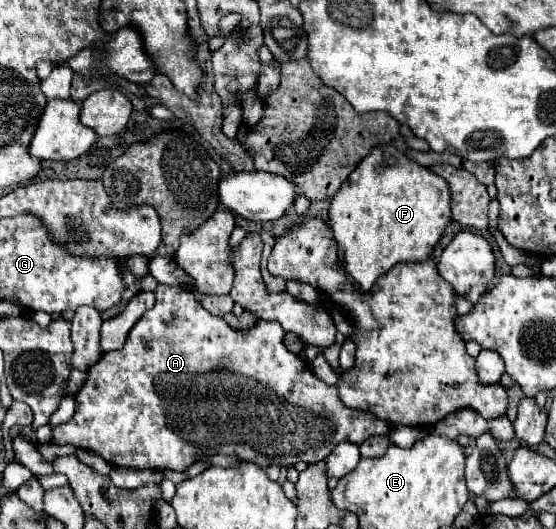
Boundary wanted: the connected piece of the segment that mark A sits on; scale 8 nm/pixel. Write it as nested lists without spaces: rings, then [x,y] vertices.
[[[158,285],[154,293],[156,293],[156,305],[154,305],[154,309],[150,309],[150,313],[144,313],[140,317],[138,325],[134,325],[134,329],[128,333],[124,347],[120,351],[102,353],[102,357],[88,369],[88,377],[86,377],[84,385],[80,387],[80,391],[76,393],[76,413],[74,413],[74,417],[68,423],[52,429],[54,431],[52,443],[56,443],[56,445],[70,443],[74,447],[94,451],[96,455],[104,457],[114,467],[152,469],[152,471],[162,471],[162,469],[184,471],[184,469],[188,469],[194,463],[196,455],[236,455],[236,457],[240,457],[244,461],[252,461],[252,463],[260,465],[262,469],[266,469],[268,465],[290,467],[290,465],[296,465],[298,461],[318,463],[318,461],[326,459],[330,455],[330,451],[338,443],[342,443],[342,441],[352,441],[352,443],[358,443],[360,445],[370,435],[388,435],[390,425],[386,421],[374,417],[368,411],[346,407],[340,401],[336,387],[326,385],[324,381],[320,381],[312,373],[312,369],[306,365],[306,361],[302,361],[298,355],[290,353],[284,347],[284,335],[286,335],[286,331],[282,329],[282,325],[278,325],[278,321],[258,321],[252,329],[236,331],[222,317],[216,317],[216,315],[208,313],[200,305],[200,301],[196,299],[196,295],[190,293],[188,289],[180,287],[180,285],[174,285],[174,287],[170,287],[170,285]]]

